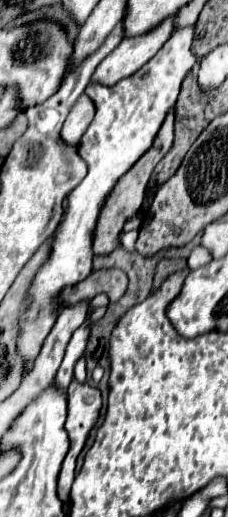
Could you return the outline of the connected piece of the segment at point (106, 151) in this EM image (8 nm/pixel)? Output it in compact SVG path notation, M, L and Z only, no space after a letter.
M195 26L179 28L173 36L163 44L163 48L133 76L113 84L87 84L85 94L95 104L95 118L89 124L87 132L79 142L79 154L89 164L89 174L83 182L67 194L67 208L63 212L63 220L59 224L59 232L51 242L51 250L47 262L43 262L37 274L31 280L31 286L25 294L25 310L19 316L19 334L17 334L17 352L25 360L25 374L33 368L33 362L53 328L63 304L59 302L59 294L63 288L73 286L87 278L93 270L93 236L99 212L111 194L117 180L151 148L165 116L173 110L175 100L179 96L179 88L187 72L193 68L195 58L191 54Z

